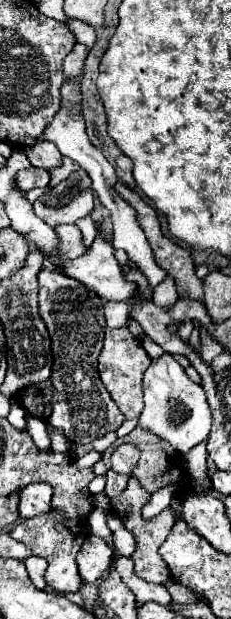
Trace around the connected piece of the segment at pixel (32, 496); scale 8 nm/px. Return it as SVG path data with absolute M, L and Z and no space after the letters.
M30 485L20 491L20 507L18 515L20 519L28 519L40 513L50 511L50 499L52 499L52 489L48 485Z

